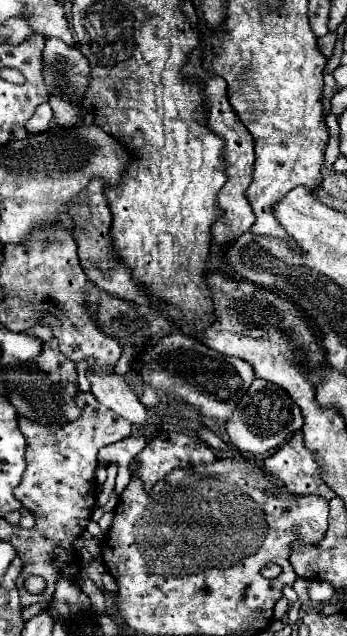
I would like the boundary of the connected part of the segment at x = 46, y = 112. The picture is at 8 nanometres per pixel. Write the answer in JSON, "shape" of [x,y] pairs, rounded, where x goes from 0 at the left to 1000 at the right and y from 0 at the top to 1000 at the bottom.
{"shape":[[[130,160],[130,164],[118,164],[118,167],[101,173],[101,179],[78,189],[78,198],[72,198],[72,201],[78,201],[84,211],[124,211],[124,208],[141,204],[147,186],[153,186],[147,167]]]}

